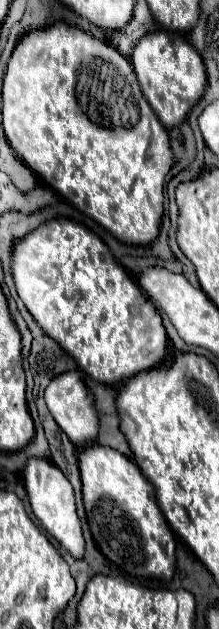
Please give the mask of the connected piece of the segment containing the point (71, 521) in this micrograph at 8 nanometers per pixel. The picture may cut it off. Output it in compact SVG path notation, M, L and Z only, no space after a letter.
M29 458L23 470L23 480L25 488L29 494L29 502L33 508L33 514L41 522L41 526L65 548L69 550L75 558L83 556L83 534L81 534L81 522L75 512L75 496L69 480L59 472L59 468L45 458Z

